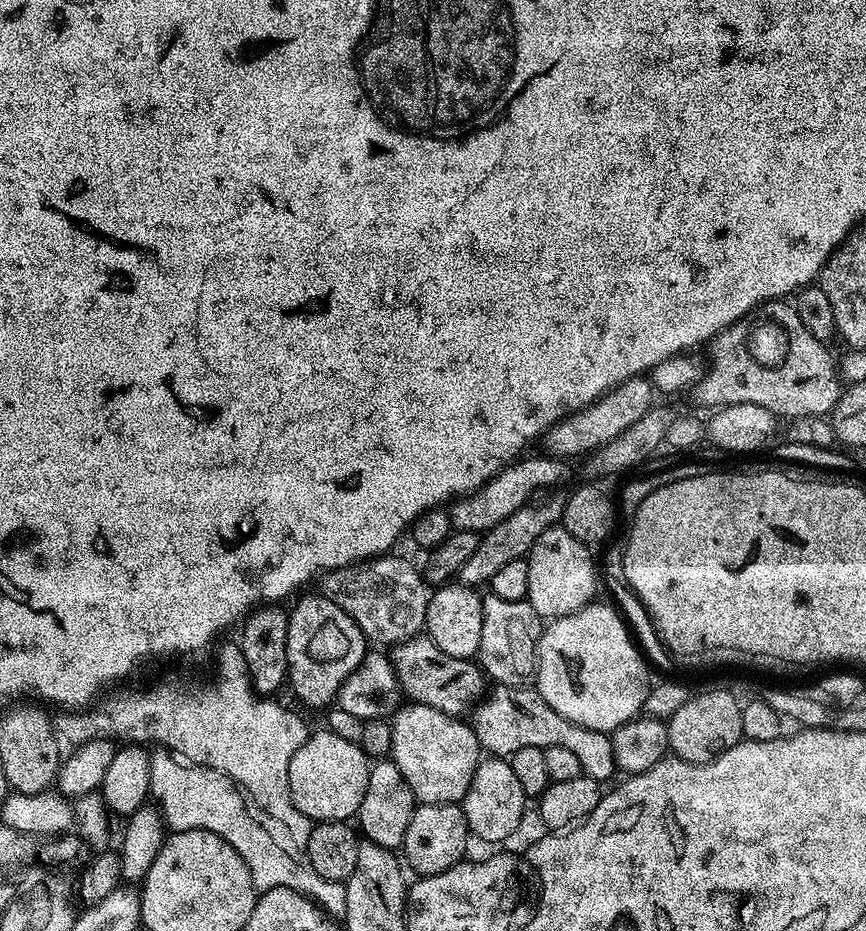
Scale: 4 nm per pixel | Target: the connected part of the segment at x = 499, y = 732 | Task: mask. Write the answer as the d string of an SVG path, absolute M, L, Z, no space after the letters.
M498 686L494 690L485 702L477 705L474 712L476 720L471 721L472 729L485 753L496 758L510 758L515 752L522 750L522 746L538 746L543 749L566 746L578 757L585 776L607 782L612 775L617 775L618 761L609 733L590 730L562 718L562 714L558 714L554 706L547 704L535 687Z

